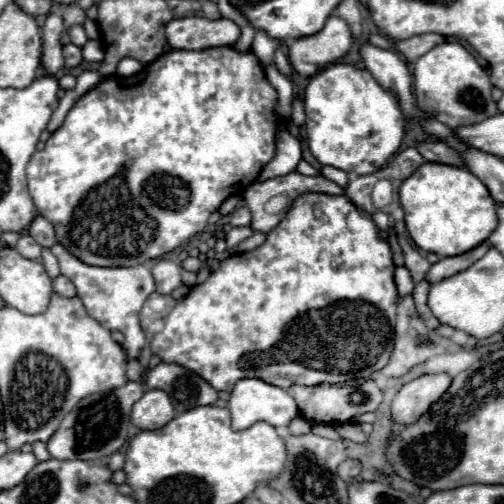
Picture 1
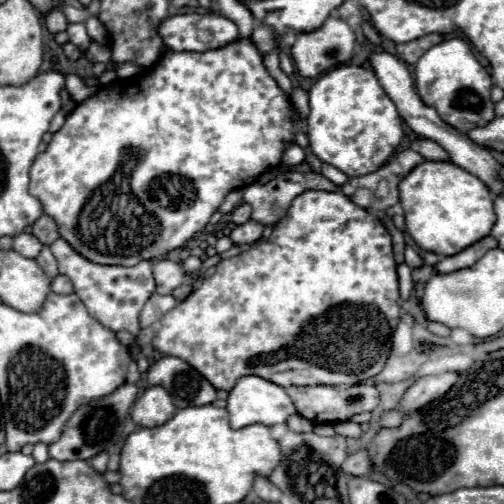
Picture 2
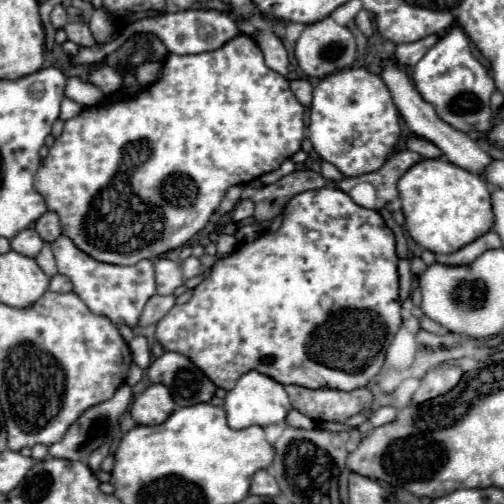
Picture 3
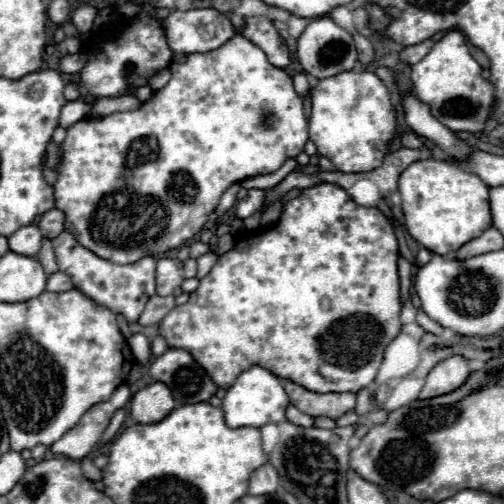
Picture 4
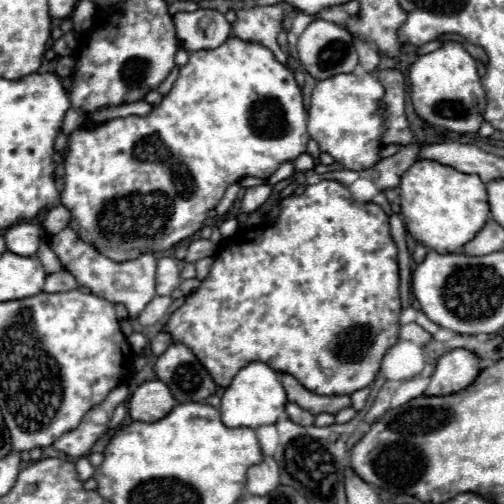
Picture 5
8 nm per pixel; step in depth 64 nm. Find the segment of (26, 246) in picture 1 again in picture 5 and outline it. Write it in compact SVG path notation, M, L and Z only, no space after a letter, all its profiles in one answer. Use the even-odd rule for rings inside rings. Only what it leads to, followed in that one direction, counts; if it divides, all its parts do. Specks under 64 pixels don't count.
M20 222L4 232L6 248L18 256L34 256L40 246L40 226L34 222Z

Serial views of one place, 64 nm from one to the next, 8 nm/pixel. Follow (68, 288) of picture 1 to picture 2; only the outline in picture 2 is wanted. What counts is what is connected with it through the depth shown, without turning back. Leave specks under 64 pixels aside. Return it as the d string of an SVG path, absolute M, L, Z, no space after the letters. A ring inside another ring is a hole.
M56 276L52 280L52 292L56 294L72 294L72 282L66 278L66 276Z

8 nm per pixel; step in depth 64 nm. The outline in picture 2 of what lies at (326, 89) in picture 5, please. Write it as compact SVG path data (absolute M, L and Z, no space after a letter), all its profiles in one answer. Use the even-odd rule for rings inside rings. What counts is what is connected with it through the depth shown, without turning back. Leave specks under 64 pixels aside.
M344 64L320 76L310 88L310 148L322 162L336 166L346 176L376 172L396 150L402 136L402 118L372 70Z

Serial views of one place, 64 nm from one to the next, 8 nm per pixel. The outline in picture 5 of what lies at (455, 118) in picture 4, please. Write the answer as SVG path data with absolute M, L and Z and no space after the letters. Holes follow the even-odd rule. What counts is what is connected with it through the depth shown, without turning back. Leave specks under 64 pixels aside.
M444 42L442 48L420 56L410 66L407 83L413 108L424 122L458 134L476 134L480 130L486 98L476 70L476 60L460 42Z

